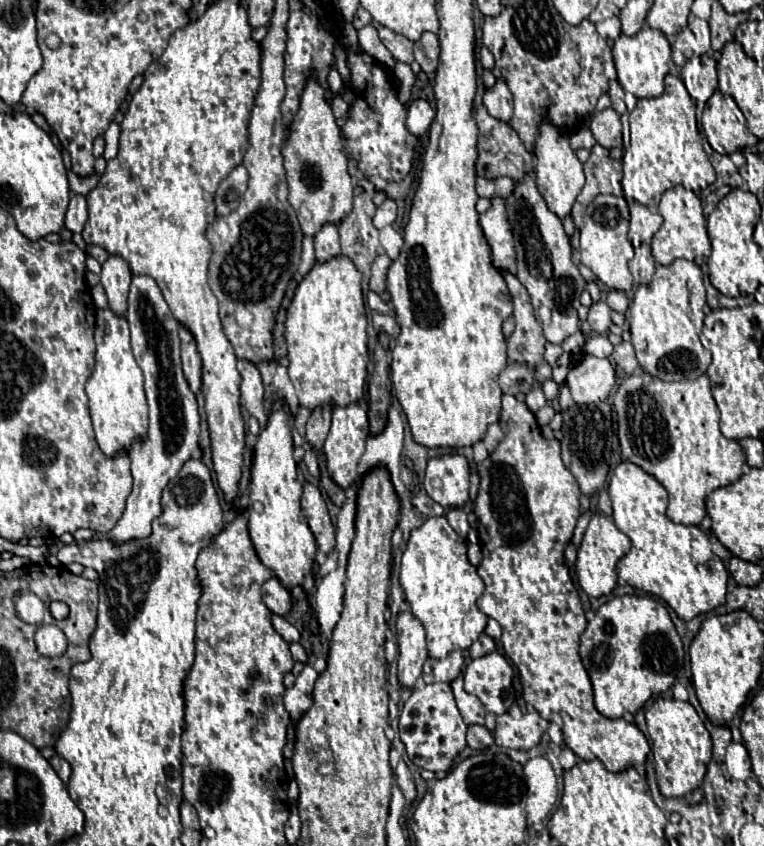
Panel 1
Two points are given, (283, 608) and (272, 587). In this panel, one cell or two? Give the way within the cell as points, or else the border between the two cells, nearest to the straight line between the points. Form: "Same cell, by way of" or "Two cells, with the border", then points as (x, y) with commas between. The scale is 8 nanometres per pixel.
Same cell, by way of (282, 603)

